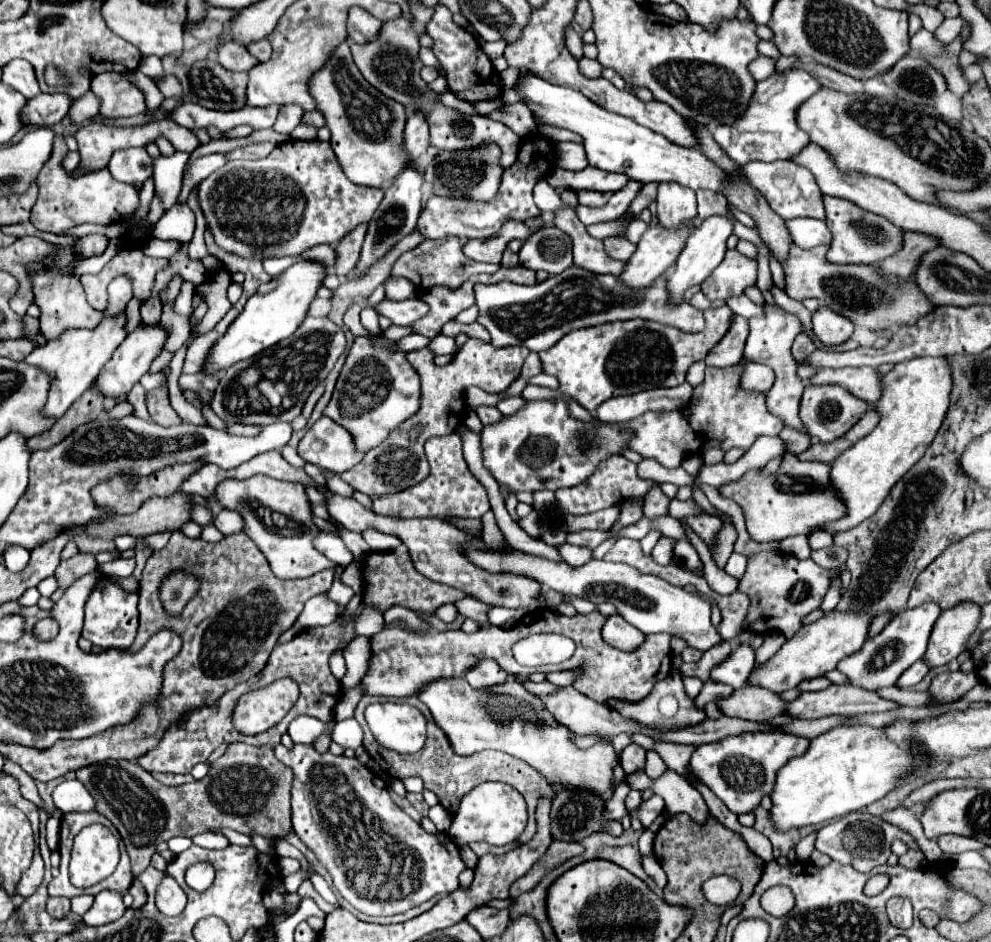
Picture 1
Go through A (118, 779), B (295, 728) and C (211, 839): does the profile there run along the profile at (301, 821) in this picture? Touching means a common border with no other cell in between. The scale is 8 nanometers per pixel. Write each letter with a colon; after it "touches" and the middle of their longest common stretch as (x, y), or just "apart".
A: touches (290, 784)
B: touches (303, 743)
C: apart

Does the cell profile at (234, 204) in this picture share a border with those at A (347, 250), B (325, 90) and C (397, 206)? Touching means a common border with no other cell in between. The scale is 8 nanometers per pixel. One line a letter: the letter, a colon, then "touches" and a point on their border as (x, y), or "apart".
A: touches (349, 232)
B: touches (346, 175)
C: touches (377, 208)

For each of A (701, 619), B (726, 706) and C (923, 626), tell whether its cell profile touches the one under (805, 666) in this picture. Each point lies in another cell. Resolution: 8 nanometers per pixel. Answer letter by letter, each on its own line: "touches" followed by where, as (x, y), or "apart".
A: apart
B: touches (763, 687)
C: touches (850, 655)

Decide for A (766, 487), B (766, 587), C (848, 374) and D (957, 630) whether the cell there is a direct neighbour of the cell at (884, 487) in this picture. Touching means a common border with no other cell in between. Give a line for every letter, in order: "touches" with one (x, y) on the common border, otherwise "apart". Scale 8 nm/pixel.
A: touches (840, 498)
B: apart
C: touches (881, 390)
D: apart

